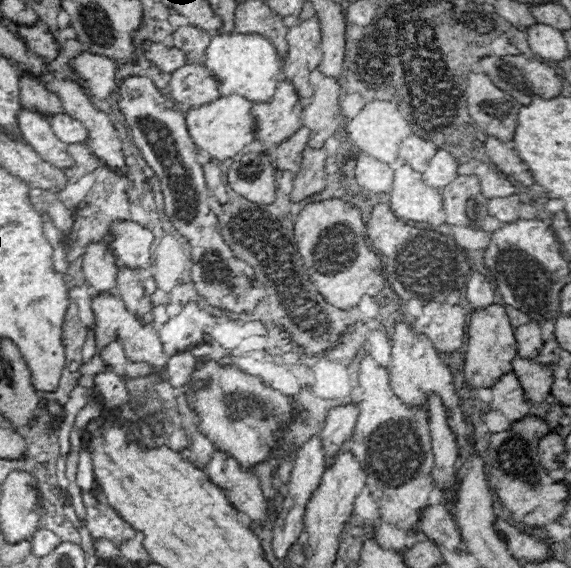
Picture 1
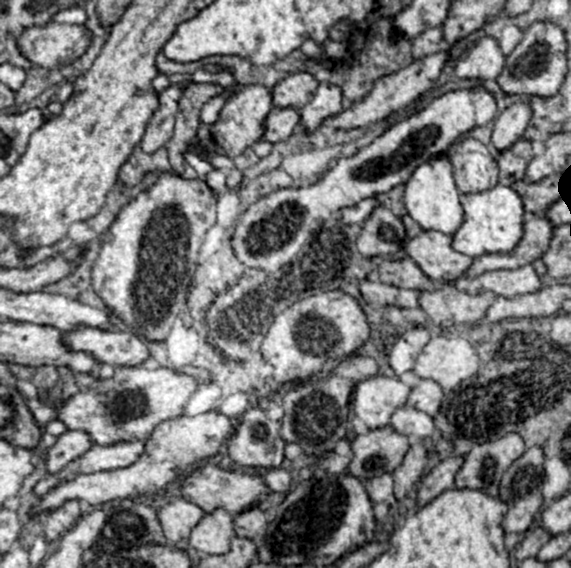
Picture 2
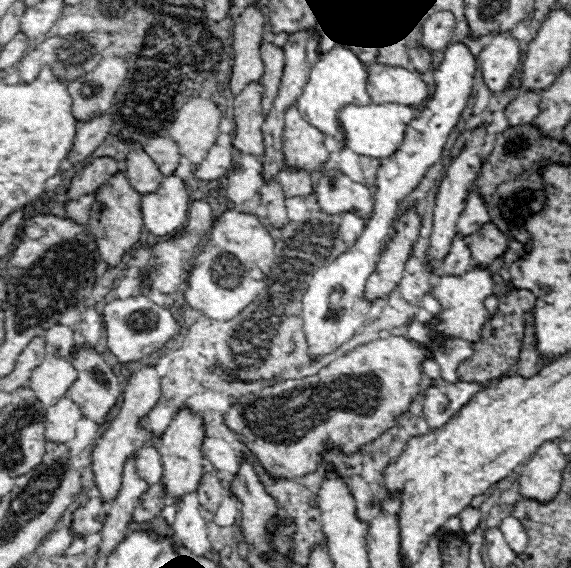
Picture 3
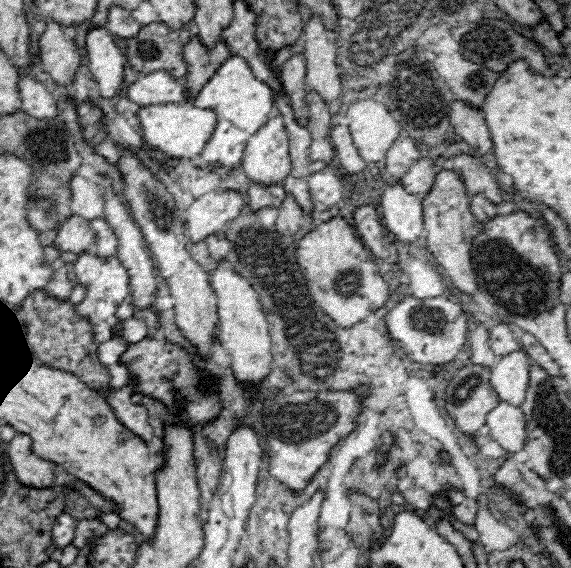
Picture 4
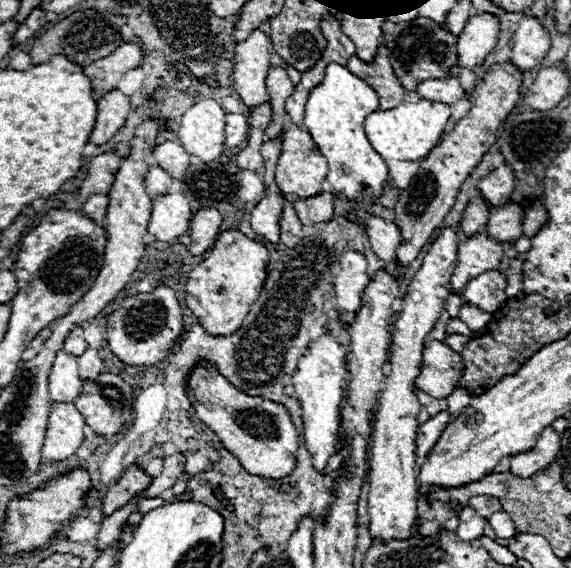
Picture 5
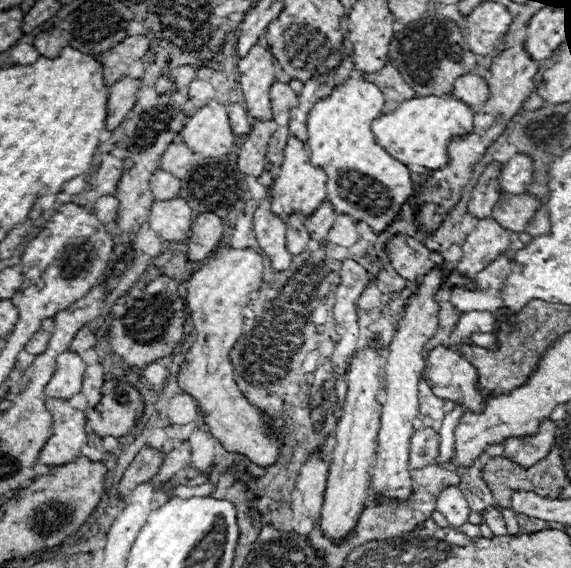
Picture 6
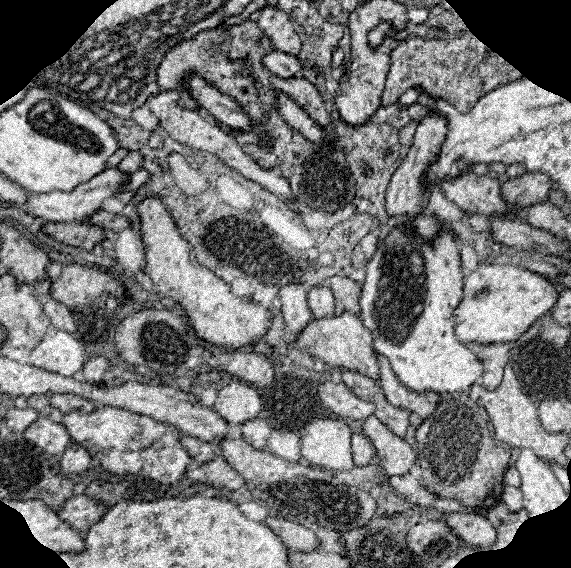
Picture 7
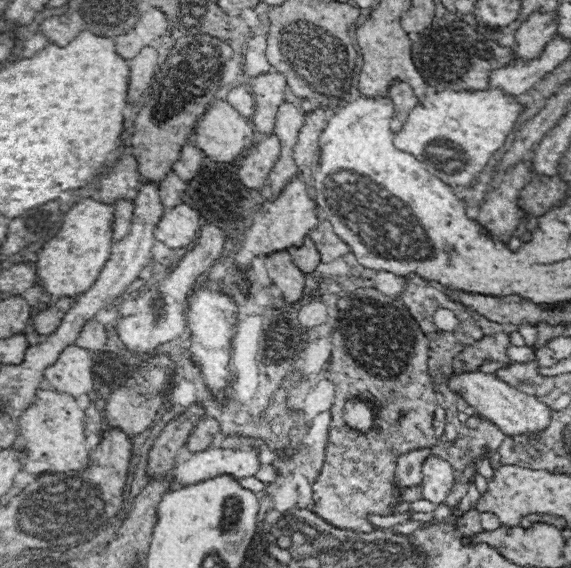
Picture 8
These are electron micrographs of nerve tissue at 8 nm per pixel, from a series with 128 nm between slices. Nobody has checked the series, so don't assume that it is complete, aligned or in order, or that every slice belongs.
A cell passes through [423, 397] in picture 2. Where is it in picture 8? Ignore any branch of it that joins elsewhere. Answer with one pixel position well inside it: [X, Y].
[190, 162]

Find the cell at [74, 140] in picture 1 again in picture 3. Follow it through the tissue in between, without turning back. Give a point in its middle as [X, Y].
[521, 111]

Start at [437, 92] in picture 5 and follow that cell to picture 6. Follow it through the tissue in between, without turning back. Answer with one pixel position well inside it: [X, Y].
[470, 88]

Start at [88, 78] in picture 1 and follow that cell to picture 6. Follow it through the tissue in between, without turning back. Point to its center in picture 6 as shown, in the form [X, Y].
[547, 29]

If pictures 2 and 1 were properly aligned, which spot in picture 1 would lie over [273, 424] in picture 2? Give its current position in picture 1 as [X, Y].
[423, 309]

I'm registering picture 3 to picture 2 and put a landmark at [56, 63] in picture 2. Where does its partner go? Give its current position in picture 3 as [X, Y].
[527, 491]

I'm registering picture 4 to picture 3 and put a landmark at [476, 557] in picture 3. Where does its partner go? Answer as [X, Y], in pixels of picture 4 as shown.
[94, 557]

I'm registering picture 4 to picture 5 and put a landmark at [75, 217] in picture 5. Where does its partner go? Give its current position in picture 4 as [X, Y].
[495, 217]

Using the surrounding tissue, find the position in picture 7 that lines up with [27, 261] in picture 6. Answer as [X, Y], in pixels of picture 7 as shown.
[100, 466]

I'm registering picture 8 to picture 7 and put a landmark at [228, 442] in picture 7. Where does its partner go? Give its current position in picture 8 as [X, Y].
[141, 198]

